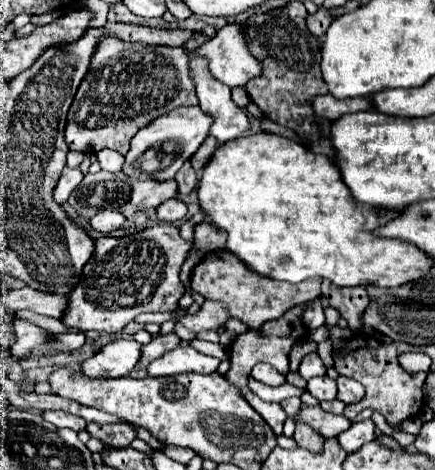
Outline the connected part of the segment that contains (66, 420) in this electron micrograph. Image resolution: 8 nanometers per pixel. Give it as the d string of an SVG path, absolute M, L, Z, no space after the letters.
M45 411L43 413L43 419L53 423L55 427L67 427L67 429L73 429L75 433L83 431L87 427L87 421L81 419L81 417L75 417L71 413L65 413L65 411Z

